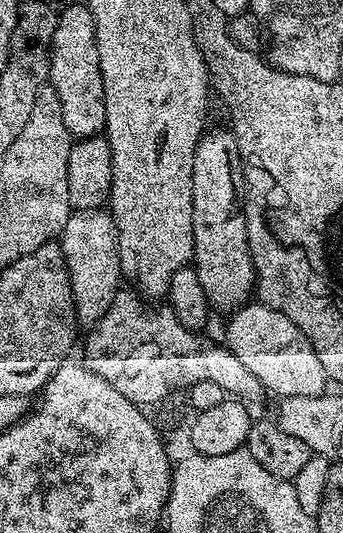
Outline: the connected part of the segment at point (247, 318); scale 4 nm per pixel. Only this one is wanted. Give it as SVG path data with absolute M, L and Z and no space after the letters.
M259 300L250 301L238 310L232 311L228 315L229 327L225 330L224 341L229 347L229 351L235 356L239 356L239 361L254 374L256 378L265 385L266 391L270 395L277 394L278 399L290 398L291 396L320 396L326 393L327 379L323 364L319 364L319 356L315 356L315 348L303 336L303 332L283 312L275 308L265 306Z

